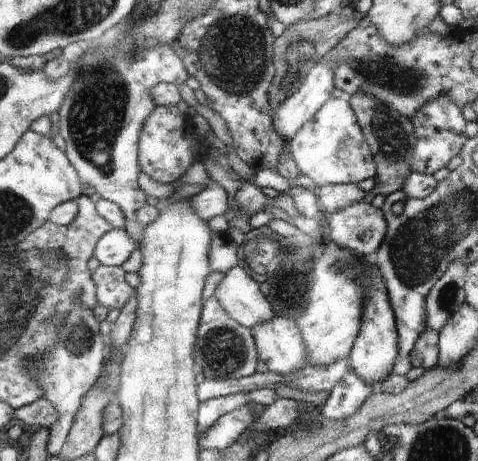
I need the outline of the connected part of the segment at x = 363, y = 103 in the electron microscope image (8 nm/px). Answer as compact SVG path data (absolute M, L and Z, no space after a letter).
M358 91L350 97L349 105L354 109L354 117L362 129L363 140L368 143L374 161L376 161L376 184L372 190L374 195L382 194L388 196L394 191L402 190L404 181L410 175L410 165L412 165L412 149L414 149L414 133L412 124L404 115L394 111L392 107L380 105L376 97Z

